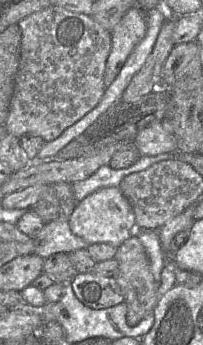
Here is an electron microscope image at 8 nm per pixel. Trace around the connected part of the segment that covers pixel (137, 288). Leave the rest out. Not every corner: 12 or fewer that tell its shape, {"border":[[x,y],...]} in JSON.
{"border":[[136,236],[118,247],[115,279],[135,326],[153,313],[159,283]]}

